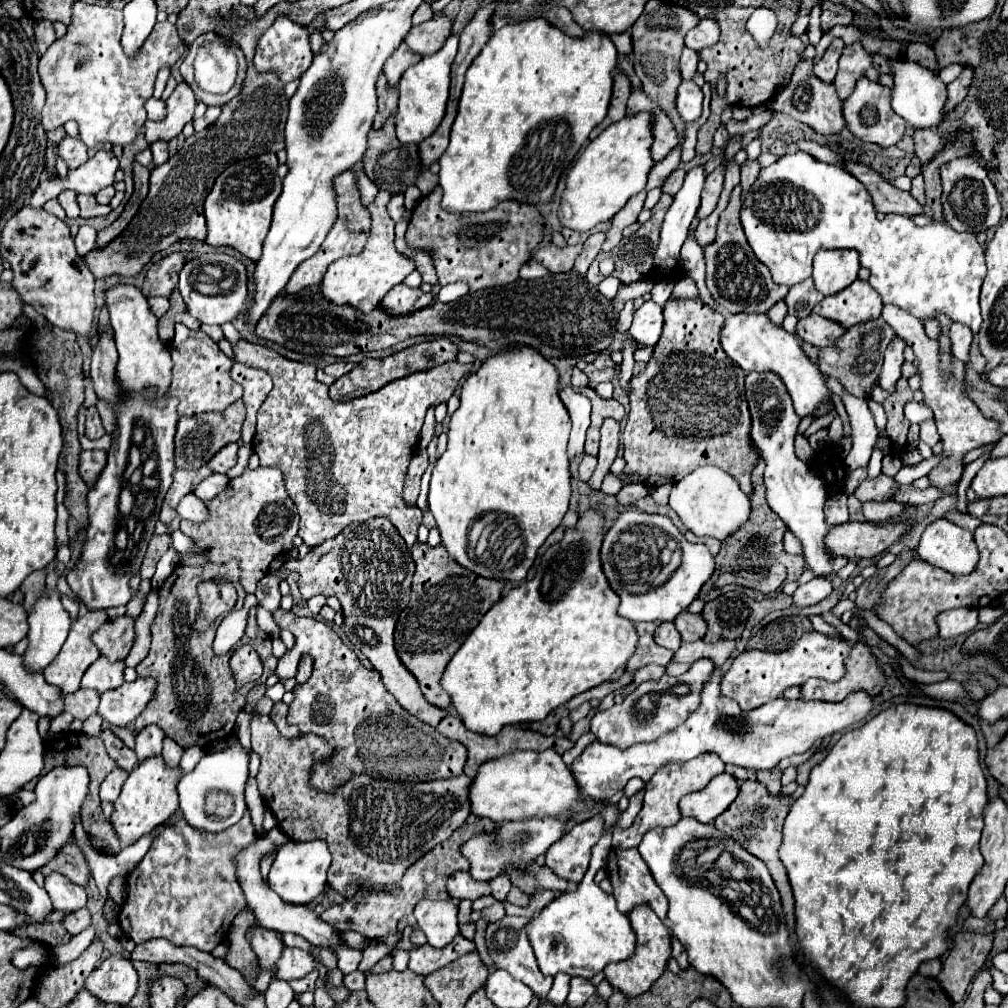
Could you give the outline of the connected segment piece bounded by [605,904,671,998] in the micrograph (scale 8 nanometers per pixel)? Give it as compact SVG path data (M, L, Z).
M641 904L639 908L635 908L631 914L629 914L629 920L631 920L631 926L637 934L637 948L635 948L635 956L627 962L619 962L619 964L609 964L605 968L605 976L607 976L607 982L617 988L619 992L623 992L625 996L641 996L645 994L651 984L665 972L667 968L667 962L671 958L671 934L669 930L665 928L665 924L645 906Z

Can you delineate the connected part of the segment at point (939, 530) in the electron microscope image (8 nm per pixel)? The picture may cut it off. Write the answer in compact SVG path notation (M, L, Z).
M947 518L929 524L917 546L921 560L951 572L953 576L971 574L979 562L973 534Z

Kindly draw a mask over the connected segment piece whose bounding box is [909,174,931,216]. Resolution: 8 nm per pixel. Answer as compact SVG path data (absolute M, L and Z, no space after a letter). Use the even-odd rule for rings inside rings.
M919 174L917 178L913 178L913 186L911 186L911 190L909 190L909 194L925 208L925 214L927 216L931 216L931 210L929 210L929 206L927 206L927 200L925 200L925 188L923 188L923 176Z

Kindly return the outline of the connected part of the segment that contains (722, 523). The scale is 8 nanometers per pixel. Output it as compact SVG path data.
M701 466L683 480L675 482L669 494L669 506L695 536L711 536L721 542L735 532L739 524L747 522L751 512L749 498L741 492L739 484L735 484L735 480L717 466Z

